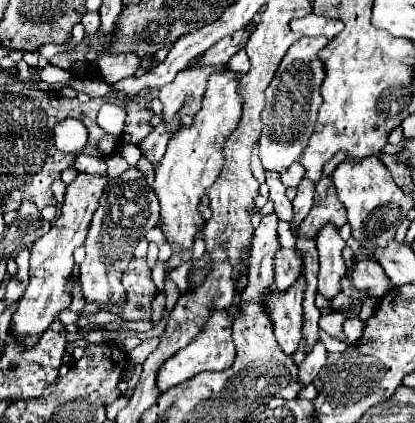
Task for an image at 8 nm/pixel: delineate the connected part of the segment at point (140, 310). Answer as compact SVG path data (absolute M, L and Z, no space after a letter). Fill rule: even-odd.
M133 258L125 276L123 286L127 290L127 302L123 308L97 308L93 304L87 304L81 312L81 316L91 316L101 310L119 314L127 320L151 320L151 302L155 298L155 284L151 280L151 270L147 268L147 262L143 258Z

